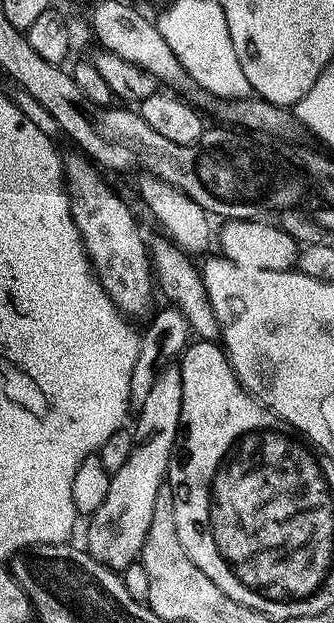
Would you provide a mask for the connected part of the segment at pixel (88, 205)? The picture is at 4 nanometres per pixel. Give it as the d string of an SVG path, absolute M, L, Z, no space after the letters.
M84 153L75 154L64 159L66 189L69 194L69 205L73 214L73 221L83 238L85 252L89 255L89 263L97 281L111 298L111 302L126 317L141 316L149 308L149 303L155 294L154 268L150 263L150 251L146 237L141 236L139 226L126 202L111 188L103 178L104 173Z

